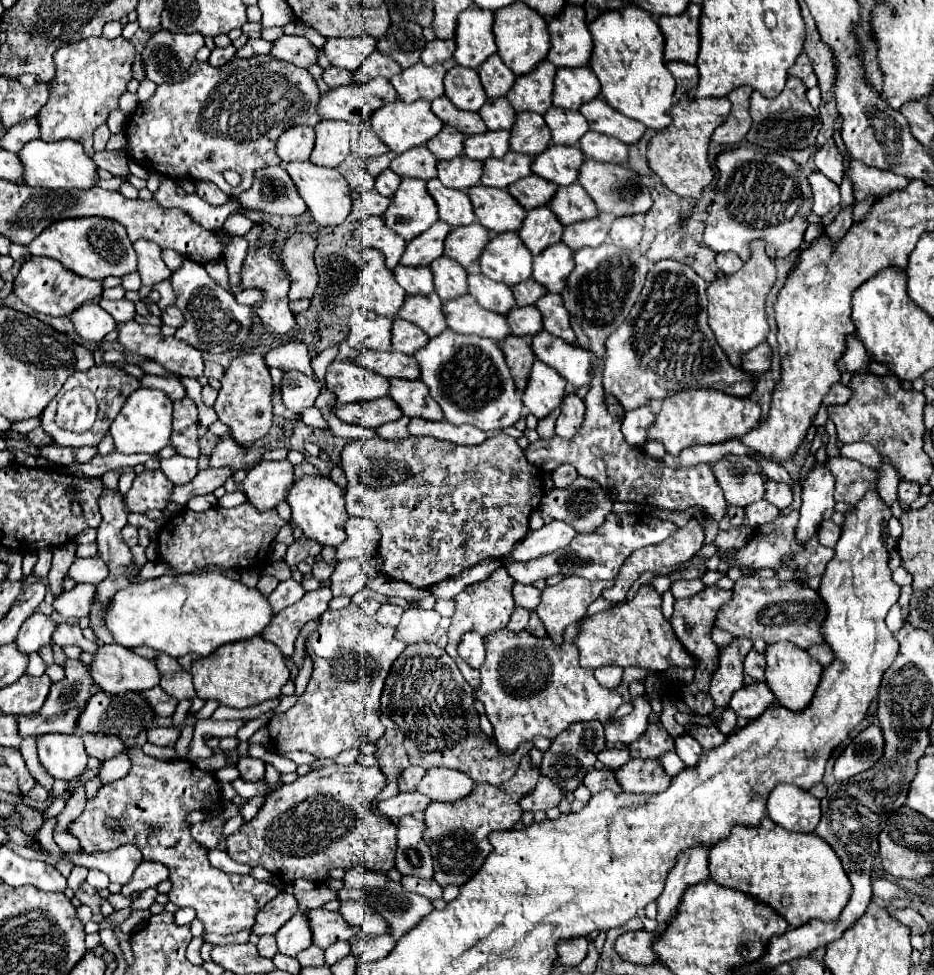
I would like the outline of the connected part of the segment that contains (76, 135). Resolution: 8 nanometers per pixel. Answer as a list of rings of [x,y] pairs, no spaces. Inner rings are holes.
[[[124,37],[118,39],[82,39],[78,43],[70,43],[60,47],[54,53],[54,61],[56,61],[56,77],[54,77],[54,85],[52,85],[52,93],[48,103],[40,109],[38,113],[38,123],[40,123],[40,139],[44,141],[58,141],[62,137],[66,139],[78,139],[86,151],[88,157],[94,155],[92,149],[92,137],[94,137],[94,129],[102,123],[106,123],[106,117],[112,109],[118,107],[118,99],[120,95],[126,91],[126,83],[132,79],[132,59],[134,59],[134,45],[130,41],[126,41]]]

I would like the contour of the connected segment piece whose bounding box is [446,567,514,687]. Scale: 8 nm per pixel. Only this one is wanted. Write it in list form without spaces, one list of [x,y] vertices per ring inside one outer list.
[[[498,567],[488,579],[468,585],[460,595],[454,597],[454,601],[456,601],[456,611],[454,611],[454,615],[452,615],[452,625],[450,625],[450,629],[448,629],[448,645],[446,645],[446,651],[448,651],[448,655],[456,661],[458,669],[460,669],[462,675],[464,675],[464,679],[466,679],[472,687],[478,687],[478,685],[480,685],[480,673],[478,673],[478,669],[472,669],[470,665],[466,665],[466,661],[460,659],[460,655],[458,655],[458,641],[462,639],[464,633],[468,633],[468,631],[472,631],[472,629],[482,637],[486,637],[489,633],[498,631],[500,627],[502,627],[502,629],[506,627],[506,623],[508,623],[508,619],[510,619],[510,615],[512,615],[512,611],[514,611],[512,585],[514,585],[514,579],[506,573],[504,567]]]

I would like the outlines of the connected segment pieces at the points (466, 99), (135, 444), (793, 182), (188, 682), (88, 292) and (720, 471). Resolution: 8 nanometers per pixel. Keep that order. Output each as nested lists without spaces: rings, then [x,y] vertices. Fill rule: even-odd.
[[[452,67],[446,77],[446,97],[458,105],[460,109],[478,111],[486,103],[486,93],[482,89],[482,83],[478,81],[478,71],[468,67]]]
[[[136,389],[122,405],[118,417],[110,425],[114,447],[120,453],[148,453],[154,455],[168,445],[172,433],[172,401],[158,389]]]
[[[738,147],[730,151],[722,151],[716,157],[718,167],[718,181],[716,181],[716,197],[710,207],[704,231],[704,243],[714,249],[716,253],[734,251],[742,261],[750,257],[748,243],[752,239],[764,239],[766,255],[770,259],[788,257],[790,253],[798,251],[804,243],[804,231],[808,227],[806,215],[812,209],[812,189],[806,179],[806,173],[786,155],[764,155],[750,147]]]
[[[134,647],[132,649],[136,655],[142,655],[150,661],[154,661],[158,665],[160,671],[160,687],[166,695],[184,701],[184,699],[194,699],[194,685],[192,685],[192,675],[188,671],[184,671],[176,659],[154,651],[150,647]]]
[[[32,257],[28,259],[18,277],[14,279],[14,295],[28,305],[30,309],[38,311],[38,313],[46,313],[52,317],[60,317],[60,315],[68,315],[72,313],[78,305],[92,301],[96,297],[102,295],[102,281],[92,281],[92,279],[82,279],[76,273],[68,271],[64,265],[60,265],[54,259],[48,257]]]
[[[728,455],[722,461],[716,461],[712,467],[730,505],[746,507],[764,499],[764,477],[758,469],[758,463],[754,463],[750,457]]]

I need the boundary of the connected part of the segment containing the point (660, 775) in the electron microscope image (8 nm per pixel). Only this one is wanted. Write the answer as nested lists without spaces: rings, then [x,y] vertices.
[[[632,759],[616,771],[618,783],[628,793],[662,793],[670,785],[670,777],[658,761]]]

